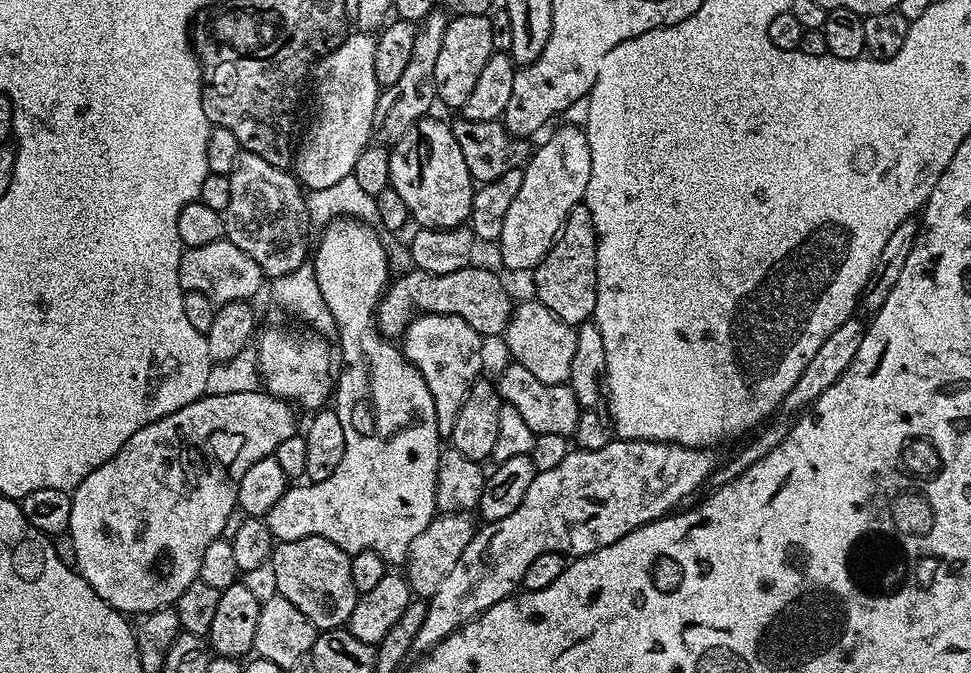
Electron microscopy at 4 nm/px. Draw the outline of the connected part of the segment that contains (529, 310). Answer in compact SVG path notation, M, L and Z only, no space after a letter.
M529 298L515 305L512 310L510 322L505 326L502 337L509 347L511 359L517 364L526 366L534 378L538 378L543 384L565 383L570 374L570 366L574 360L574 346L576 345L576 333L573 325L562 322L546 306L542 306L539 300Z

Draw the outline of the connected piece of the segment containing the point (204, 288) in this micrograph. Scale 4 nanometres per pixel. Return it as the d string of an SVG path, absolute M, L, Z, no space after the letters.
M227 239L210 242L210 246L184 248L180 253L178 278L184 292L201 292L217 305L235 300L251 301L252 295L266 284L266 277L258 262Z

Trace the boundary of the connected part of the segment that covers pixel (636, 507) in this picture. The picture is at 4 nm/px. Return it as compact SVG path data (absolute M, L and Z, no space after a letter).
M619 438L609 439L606 446L602 446L602 450L586 450L585 448L573 449L569 451L566 458L562 460L561 465L554 466L551 470L542 471L536 474L530 487L526 490L525 497L522 498L521 505L518 506L514 513L509 517L500 519L498 522L487 523L481 531L475 531L466 549L463 550L462 555L455 562L454 567L450 570L450 574L446 574L445 581L438 586L438 590L434 590L432 596L427 597L426 603L428 609L426 610L426 618L422 621L421 628L418 629L418 634L414 637L412 643L412 652L416 654L431 653L434 646L438 646L443 640L452 632L456 632L459 628L463 628L465 624L476 619L481 612L490 610L490 606L497 604L499 600L505 600L506 597L513 595L514 591L519 589L523 583L527 567L534 562L538 555L544 553L558 553L566 558L575 558L577 556L585 556L594 550L602 550L602 546L610 546L610 542L618 542L618 538L622 538L626 534L630 534L630 530L634 530L643 524L649 524L655 520L661 520L663 516L669 515L677 507L679 500L684 499L690 495L691 492L696 491L702 487L709 477L712 476L718 467L716 456L712 453L711 447L706 448L687 448L681 444L667 444L666 442L658 442L657 440L622 440Z

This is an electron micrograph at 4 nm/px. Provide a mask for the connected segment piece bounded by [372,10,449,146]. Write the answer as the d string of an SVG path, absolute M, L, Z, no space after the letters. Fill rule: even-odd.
M433 10L419 25L414 38L414 50L410 54L410 63L406 65L402 78L394 82L394 86L383 89L378 98L378 106L374 106L374 122L372 136L375 143L391 146L410 130L419 120L433 111L432 104L437 103L434 86L434 66L438 63L438 54L442 50L442 34L446 34L449 17L443 16L440 10Z

